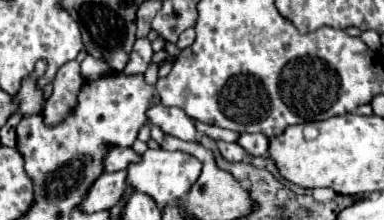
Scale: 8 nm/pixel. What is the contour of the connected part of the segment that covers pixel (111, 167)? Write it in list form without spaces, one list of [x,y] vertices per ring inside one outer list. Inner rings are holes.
[[[112,148],[104,160],[106,172],[118,172],[130,166],[130,162],[140,162],[142,156],[134,152],[134,148]]]

